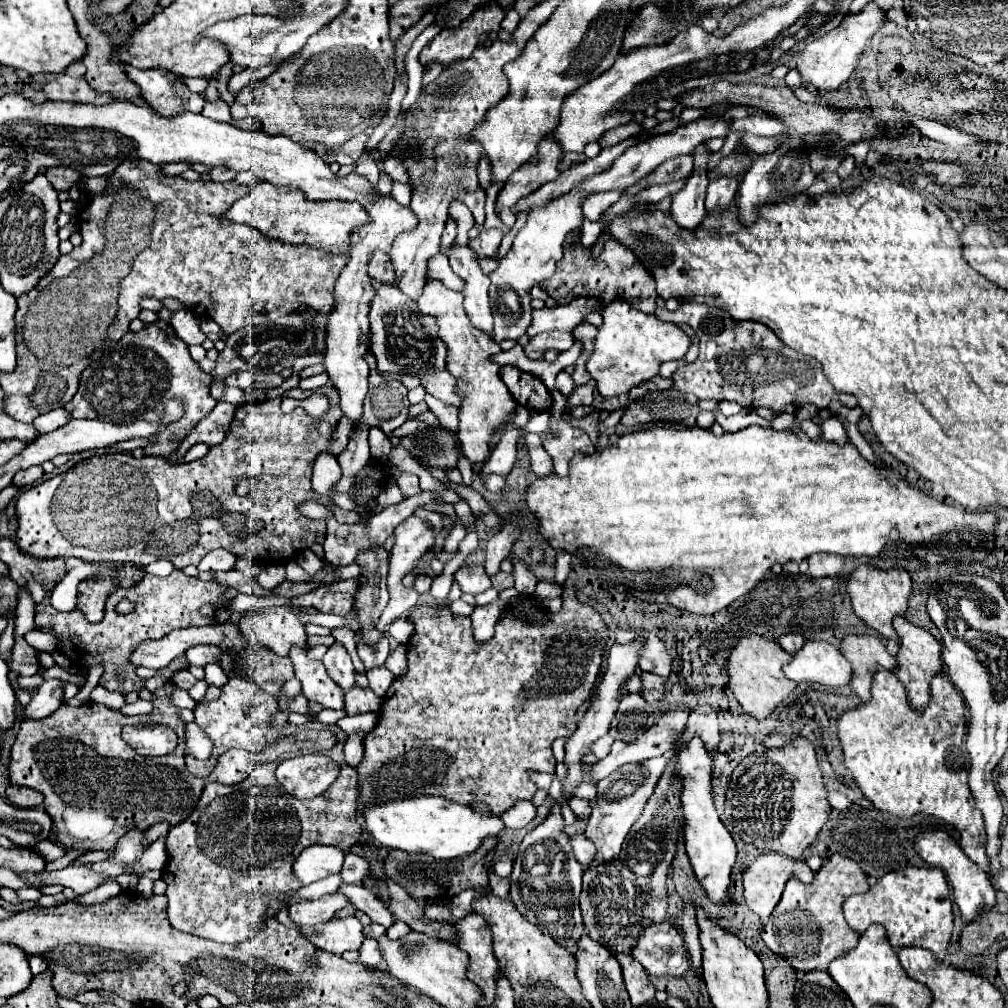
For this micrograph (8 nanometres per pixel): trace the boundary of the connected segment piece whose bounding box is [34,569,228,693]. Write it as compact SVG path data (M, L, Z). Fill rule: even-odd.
M174 569L168 577L144 575L138 583L134 583L128 589L118 587L114 593L110 593L106 597L106 615L98 623L86 621L86 617L80 609L74 609L70 613L60 613L60 611L52 609L50 593L46 593L44 601L36 605L34 623L36 623L36 629L54 633L58 637L56 649L70 661L84 667L86 671L96 665L102 665L104 673L98 683L100 687L104 687L108 691L118 691L118 693L140 691L140 689L144 689L144 679L136 675L136 665L130 661L136 647L144 641L162 639L164 635L168 635L174 629L192 627L192 625L212 625L216 621L216 615L202 615L200 609L204 605L212 605L214 613L218 613L222 609L220 599L224 597L226 589L228 587L224 587L222 583L216 583L216 581L206 583L206 581L200 581L198 577L186 577L182 571ZM120 597L128 597L136 605L136 611L132 615L114 613L114 605ZM116 669L122 669L126 673L126 681L120 681L114 675Z

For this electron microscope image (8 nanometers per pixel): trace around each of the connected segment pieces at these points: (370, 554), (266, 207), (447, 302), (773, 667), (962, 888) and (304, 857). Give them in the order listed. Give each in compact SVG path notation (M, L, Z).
M372 549L360 553L356 563L362 567L362 575L366 581L360 585L358 593L354 595L356 615L360 619L360 631L366 643L378 641L384 633L376 631L376 623L384 607L388 605L388 589L386 589L386 575L388 575L388 553L384 549Z
M256 183L242 201L236 201L222 219L256 227L260 233L284 243L308 243L326 253L348 253L352 231L368 219L364 207L356 201L308 201L296 187L272 187L270 183Z
M428 279L424 285L424 291L418 299L418 309L424 315L430 315L436 319L438 325L438 337L440 341L446 345L448 355L446 355L446 369L456 375L458 383L456 389L460 389L464 393L464 401L460 407L460 443L464 449L464 455L470 459L470 463L476 461L486 461L488 459L488 443L490 437L506 423L510 421L508 413L512 409L516 409L516 403L508 391L508 387L500 381L498 377L498 369L500 365L492 363L488 357L500 353L500 345L494 343L494 339L476 329L462 305L462 295L444 287L442 281L438 279Z
M756 633L742 635L736 641L736 645L730 649L726 669L728 669L728 677L730 677L730 689L746 713L750 713L758 719L766 717L766 715L774 713L774 709L780 705L780 701L796 689L796 683L792 683L782 671L782 665L788 663L790 657L792 655L786 653L774 639L768 639L768 637L762 637Z
M924 831L918 835L918 839L914 841L914 849L916 853L932 867L938 867L946 873L948 877L948 883L952 887L952 895L954 895L954 901L956 905L960 907L960 913L962 913L962 919L964 921L974 921L974 917L978 915L978 909L982 905L994 905L996 903L996 897L994 897L994 887L992 883L988 881L988 875L976 867L976 863L972 863L968 859L968 855L964 855L964 851L960 849L960 845L956 843L954 837L950 837L946 831Z
M308 847L308 851L302 851L300 857L294 863L296 877L310 885L318 879L328 877L330 873L338 873L344 863L344 851L336 847Z

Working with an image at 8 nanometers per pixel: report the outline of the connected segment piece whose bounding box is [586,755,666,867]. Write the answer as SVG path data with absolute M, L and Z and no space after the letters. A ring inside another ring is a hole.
M654 757L648 761L642 761L634 767L634 771L630 773L622 773L620 779L618 777L606 777L598 783L598 795L596 795L596 803L594 809L590 813L588 825L586 825L586 837L596 845L598 853L596 853L596 861L592 863L592 867L596 867L602 861L608 861L612 857L616 857L620 853L620 847L628 835L628 831L632 829L634 821L642 815L642 809L646 805L646 799L650 799L650 795L656 789L656 783L662 775L666 767L666 757Z

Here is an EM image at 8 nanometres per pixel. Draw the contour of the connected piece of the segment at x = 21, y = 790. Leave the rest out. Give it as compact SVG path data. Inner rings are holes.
M10 785L6 789L6 797L12 805L16 807L24 807L24 809L34 809L38 805L42 805L42 795L36 789L28 789L28 787L14 787Z

